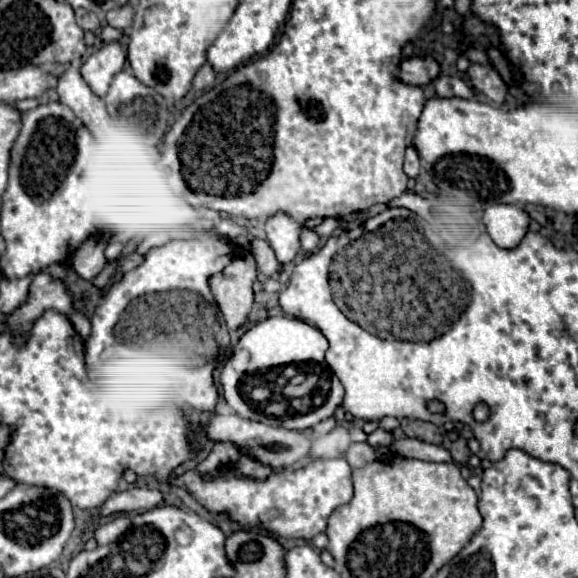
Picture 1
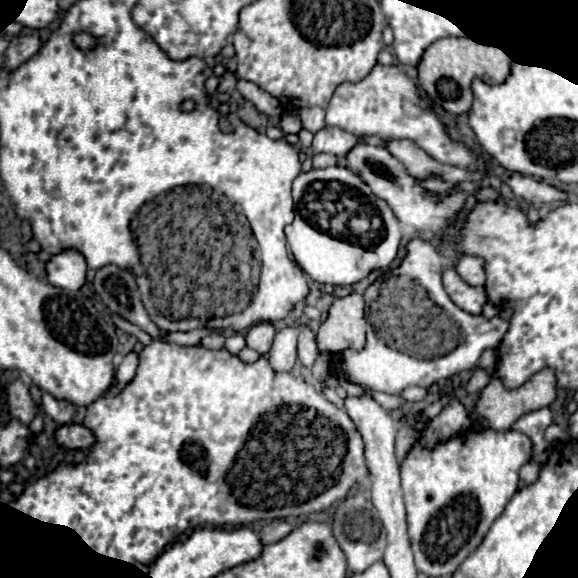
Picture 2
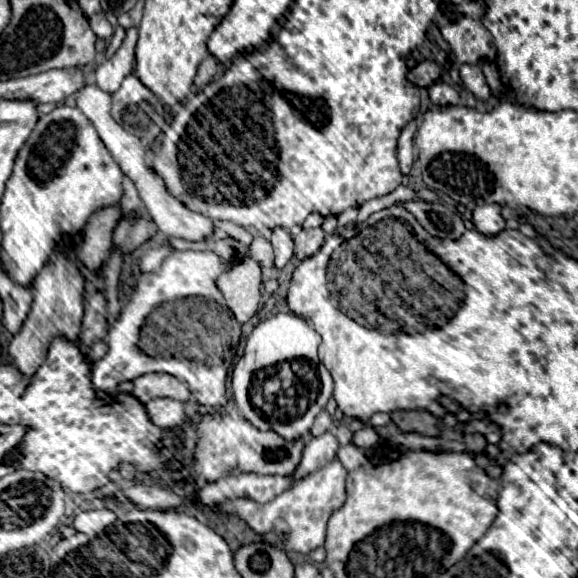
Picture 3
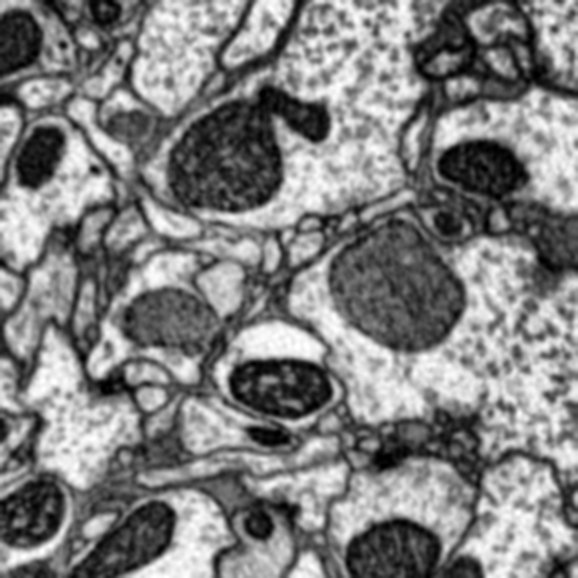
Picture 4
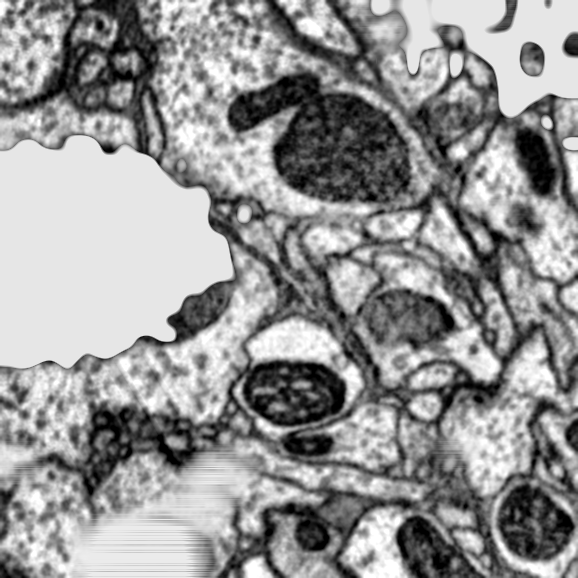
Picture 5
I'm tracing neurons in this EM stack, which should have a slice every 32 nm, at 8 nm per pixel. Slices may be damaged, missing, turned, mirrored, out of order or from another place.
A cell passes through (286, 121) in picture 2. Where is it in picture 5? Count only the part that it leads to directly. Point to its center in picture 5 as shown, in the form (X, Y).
(196, 443)

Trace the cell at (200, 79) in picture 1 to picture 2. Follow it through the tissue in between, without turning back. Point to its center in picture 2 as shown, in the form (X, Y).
(278, 528)

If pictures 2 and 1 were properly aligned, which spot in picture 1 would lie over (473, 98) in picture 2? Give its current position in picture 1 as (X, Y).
(228, 554)

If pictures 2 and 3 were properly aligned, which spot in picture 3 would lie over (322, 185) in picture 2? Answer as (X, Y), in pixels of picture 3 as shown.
(309, 402)

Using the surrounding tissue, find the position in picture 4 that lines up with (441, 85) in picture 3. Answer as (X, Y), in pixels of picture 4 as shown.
(459, 74)

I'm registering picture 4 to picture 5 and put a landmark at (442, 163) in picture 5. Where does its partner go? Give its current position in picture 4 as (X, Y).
(132, 163)

